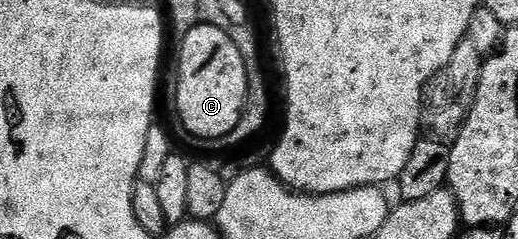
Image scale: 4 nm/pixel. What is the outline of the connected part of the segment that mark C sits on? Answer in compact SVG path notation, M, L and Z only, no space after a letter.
M198 22L196 27L184 32L181 56L177 59L177 115L181 123L197 139L217 139L223 141L239 125L247 97L247 69L243 65L243 53L235 49L235 41L215 29L215 25Z

